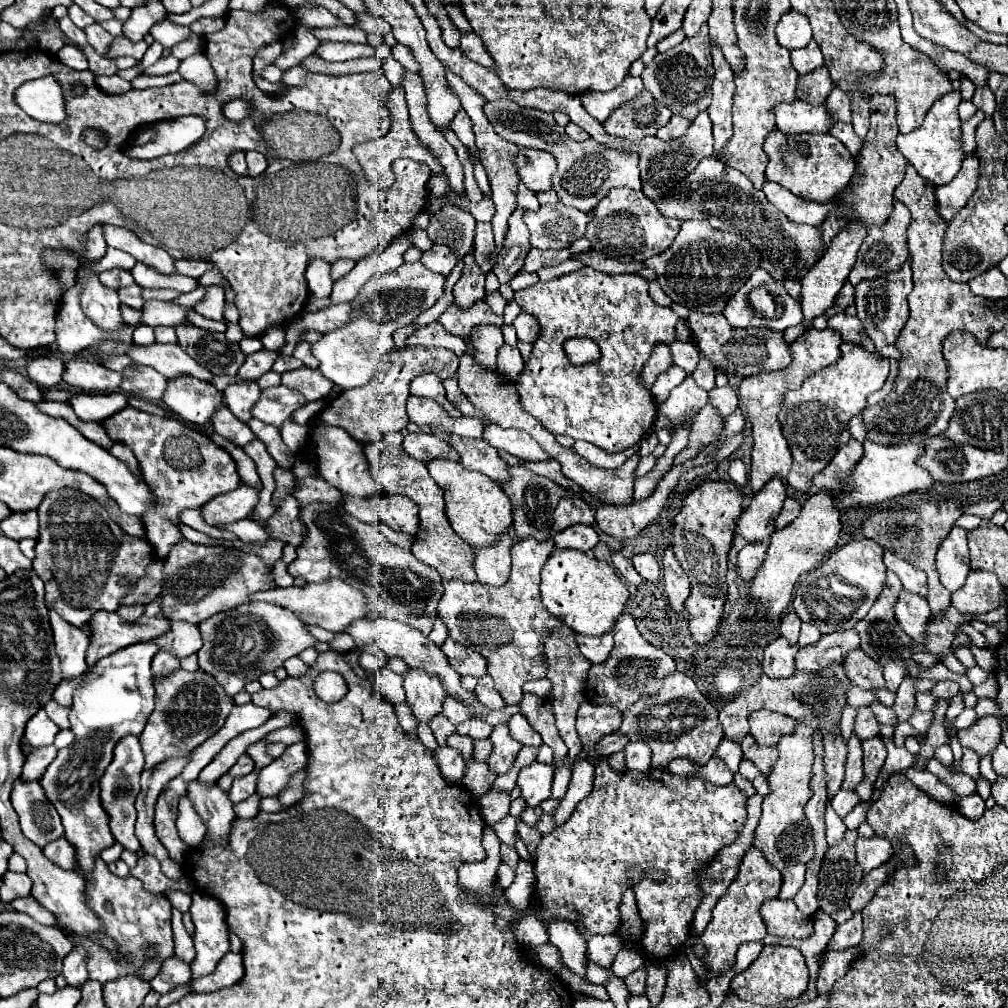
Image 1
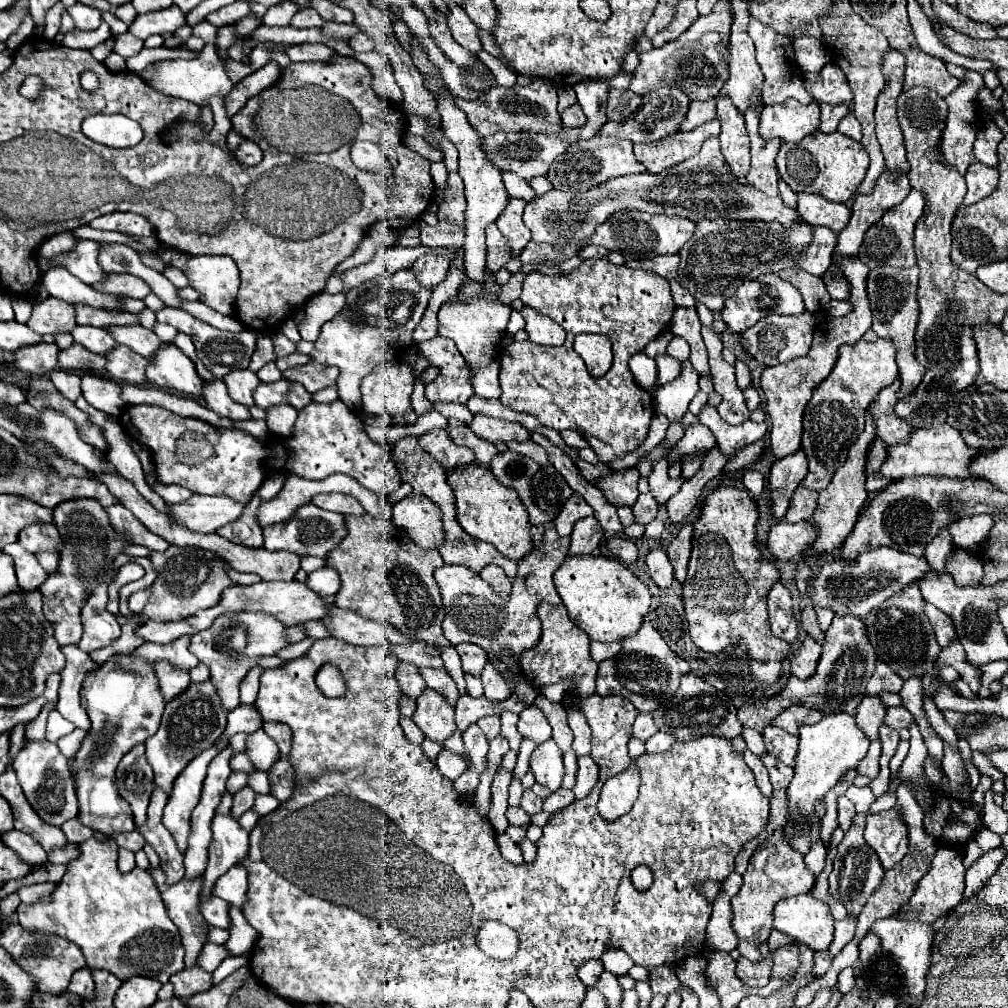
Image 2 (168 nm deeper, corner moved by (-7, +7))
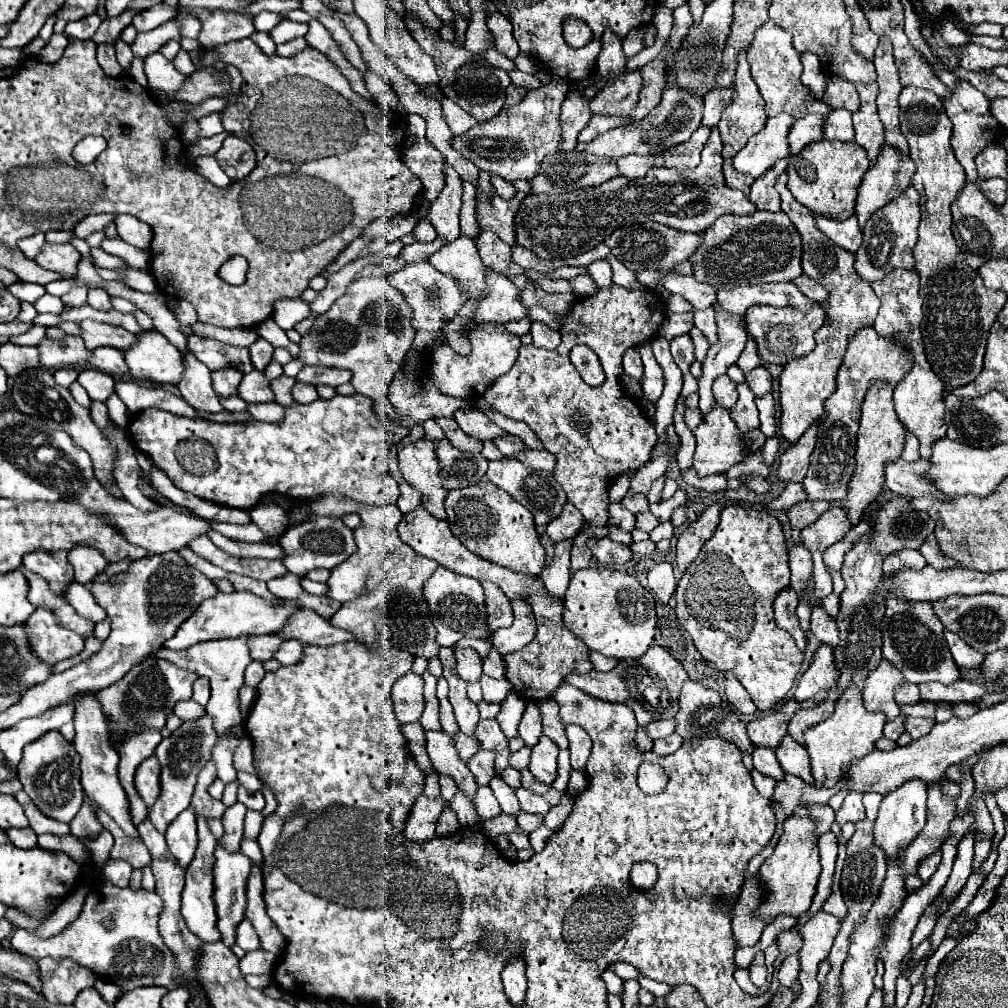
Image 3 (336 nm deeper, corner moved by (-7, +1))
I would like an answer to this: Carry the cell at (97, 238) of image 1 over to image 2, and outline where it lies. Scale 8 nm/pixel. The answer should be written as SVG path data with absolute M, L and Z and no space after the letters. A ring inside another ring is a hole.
M78 241L74 245L74 249L68 253L60 253L50 259L38 257L38 267L42 273L46 273L52 265L60 265L60 267L68 269L74 277L84 281L86 285L92 285L106 277L106 273L102 271L102 267L96 261L98 247L100 247L98 241Z

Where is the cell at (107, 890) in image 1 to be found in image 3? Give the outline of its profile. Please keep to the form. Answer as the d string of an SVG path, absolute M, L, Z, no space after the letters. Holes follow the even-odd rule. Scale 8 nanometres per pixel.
M104 881L86 895L80 915L62 933L42 939L34 931L16 929L12 933L12 947L32 959L70 957L82 967L92 969L98 977L114 981L122 987L122 991L148 985L174 989L178 987L174 979L176 957L166 947L158 931L158 917L162 909L164 903L156 891L148 891L144 887L138 891L132 887L122 889Z

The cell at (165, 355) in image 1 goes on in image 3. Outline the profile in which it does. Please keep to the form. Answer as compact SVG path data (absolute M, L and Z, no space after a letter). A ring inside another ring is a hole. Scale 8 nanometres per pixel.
M84 321L80 323L82 327L82 339L86 341L88 349L96 347L114 347L120 351L126 351L138 343L138 337L122 327L116 325L104 325L104 323L94 323L94 321ZM106 341L122 341L122 343L106 343Z

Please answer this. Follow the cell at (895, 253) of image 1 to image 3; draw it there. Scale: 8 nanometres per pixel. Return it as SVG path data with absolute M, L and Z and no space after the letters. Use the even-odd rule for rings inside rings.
M914 187L906 189L900 197L896 197L894 201L890 201L890 205L886 205L884 209L878 209L878 213L874 213L870 217L870 221L866 223L864 229L864 241L860 245L860 249L856 251L856 271L866 279L866 281L878 281L882 277L886 277L892 269L914 269L914 257L912 257L912 249L916 245L916 233L918 233L918 225L920 225L920 195L916 193Z

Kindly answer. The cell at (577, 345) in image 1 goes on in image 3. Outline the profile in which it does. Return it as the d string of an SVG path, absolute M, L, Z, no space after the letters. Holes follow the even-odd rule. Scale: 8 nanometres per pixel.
M576 345L570 353L570 361L574 363L574 367L578 369L580 377L592 385L592 387L598 387L604 383L604 369L600 365L600 359L598 355L586 347L586 345Z

